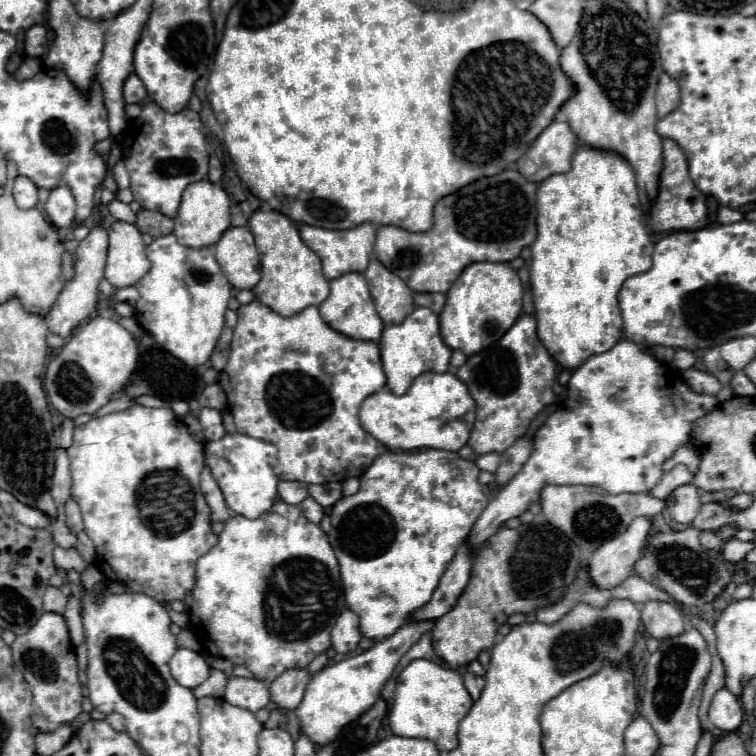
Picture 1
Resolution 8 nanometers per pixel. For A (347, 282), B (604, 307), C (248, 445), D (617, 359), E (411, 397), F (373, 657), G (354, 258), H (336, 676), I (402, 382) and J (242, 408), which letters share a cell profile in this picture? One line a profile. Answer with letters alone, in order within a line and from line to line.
A
B
C
D
E
F H
G
I
J

